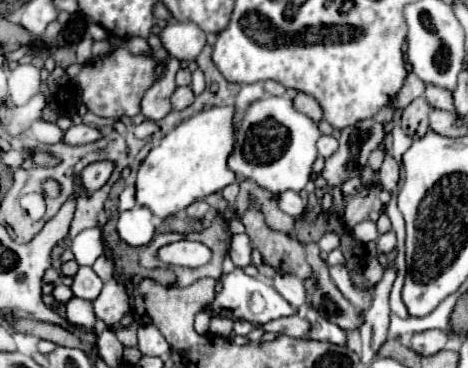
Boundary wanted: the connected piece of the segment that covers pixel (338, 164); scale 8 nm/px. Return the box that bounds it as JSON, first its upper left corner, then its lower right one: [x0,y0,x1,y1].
[321,120,383,188]

